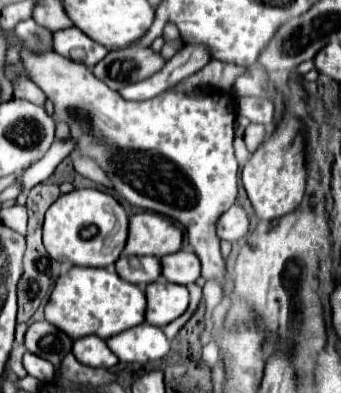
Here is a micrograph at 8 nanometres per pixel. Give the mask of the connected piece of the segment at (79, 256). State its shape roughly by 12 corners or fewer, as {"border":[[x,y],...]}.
{"border":[[101,190],[61,194],[43,246],[57,262],[109,268],[125,208]]}

